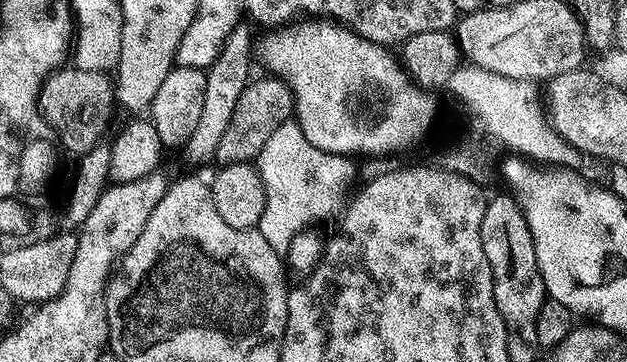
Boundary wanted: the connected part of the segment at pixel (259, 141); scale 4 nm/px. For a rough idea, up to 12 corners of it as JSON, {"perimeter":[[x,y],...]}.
{"perimeter":[[276,75],[245,88],[219,139],[221,165],[256,162],[294,116]]}

